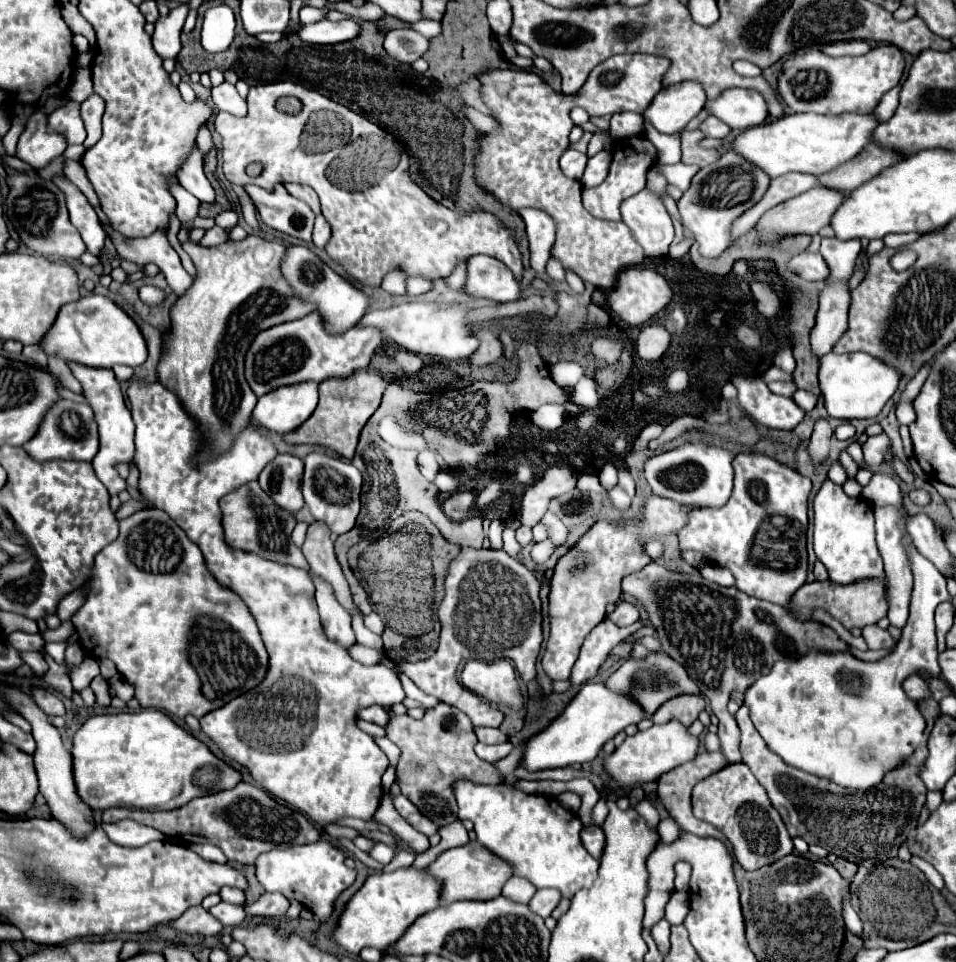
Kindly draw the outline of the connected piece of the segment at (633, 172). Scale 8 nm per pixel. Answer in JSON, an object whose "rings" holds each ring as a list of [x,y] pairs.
{"rings":[[[645,135],[619,139],[619,141],[615,141],[615,145],[617,147],[613,147],[613,163],[611,163],[607,179],[601,185],[597,185],[597,187],[585,187],[583,189],[583,205],[585,205],[585,209],[593,217],[611,219],[611,221],[619,221],[621,219],[621,213],[619,213],[621,201],[625,201],[627,197],[635,195],[635,193],[639,193],[645,187],[647,171],[653,167],[655,159],[657,159],[657,149],[653,147],[653,143]]]}

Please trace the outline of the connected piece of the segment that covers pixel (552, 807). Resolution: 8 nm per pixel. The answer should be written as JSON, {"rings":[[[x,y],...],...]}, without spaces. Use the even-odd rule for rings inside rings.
{"rings":[[[469,781],[455,783],[455,797],[459,803],[459,819],[471,819],[475,823],[477,841],[493,851],[499,859],[509,861],[513,867],[513,875],[527,879],[535,889],[557,889],[561,891],[561,897],[573,899],[577,891],[589,889],[589,885],[593,885],[593,881],[597,879],[599,861],[589,855],[589,851],[585,851],[581,843],[581,819],[577,817],[577,813],[561,807],[555,797],[529,795],[513,789],[511,785],[475,785]]]}

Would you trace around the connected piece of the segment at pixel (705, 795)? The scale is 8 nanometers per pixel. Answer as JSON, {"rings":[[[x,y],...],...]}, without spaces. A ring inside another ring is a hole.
{"rings":[[[745,763],[727,765],[721,771],[701,779],[693,787],[693,815],[715,825],[731,841],[735,859],[747,871],[769,865],[793,851],[793,841],[777,809],[771,805],[767,791]]]}

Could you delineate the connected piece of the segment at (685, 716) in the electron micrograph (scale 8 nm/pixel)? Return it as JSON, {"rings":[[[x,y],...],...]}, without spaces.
{"rings":[[[679,695],[663,703],[651,719],[653,723],[667,723],[669,719],[677,719],[679,723],[689,727],[698,719],[699,713],[704,708],[705,702],[701,699],[701,695]]]}

